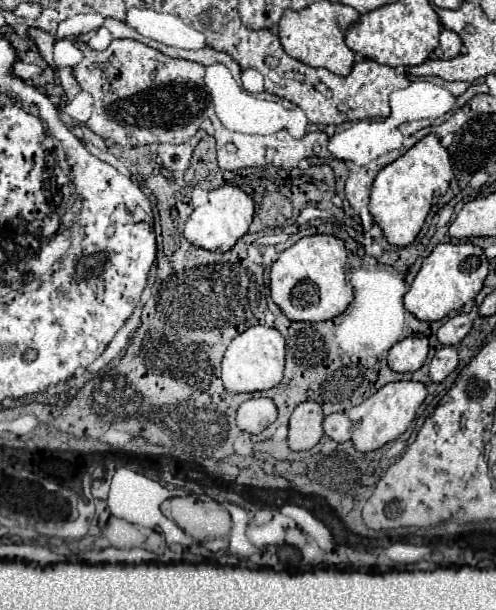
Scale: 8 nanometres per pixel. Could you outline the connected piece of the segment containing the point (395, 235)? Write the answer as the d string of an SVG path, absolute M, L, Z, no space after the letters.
M427 134L411 150L407 150L395 162L385 166L373 182L369 212L381 226L387 242L393 246L411 244L417 238L421 226L425 224L435 196L443 196L451 180L453 166L449 160L449 152L441 146L435 134Z

